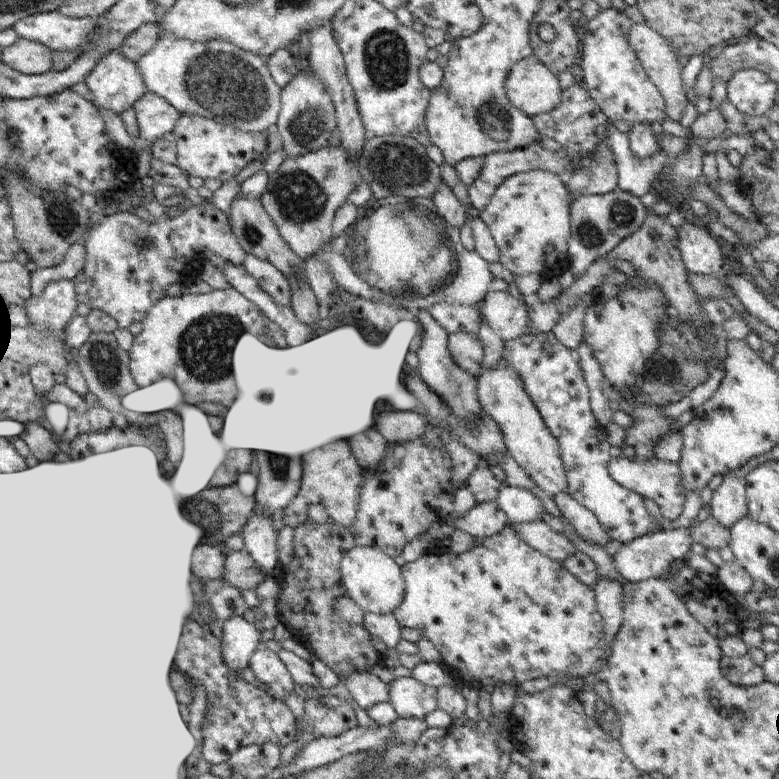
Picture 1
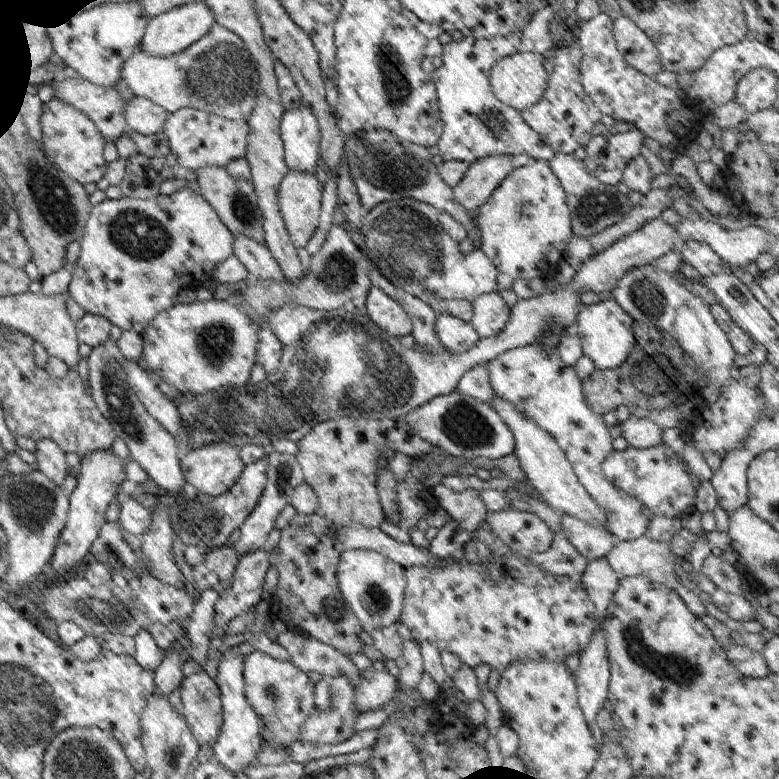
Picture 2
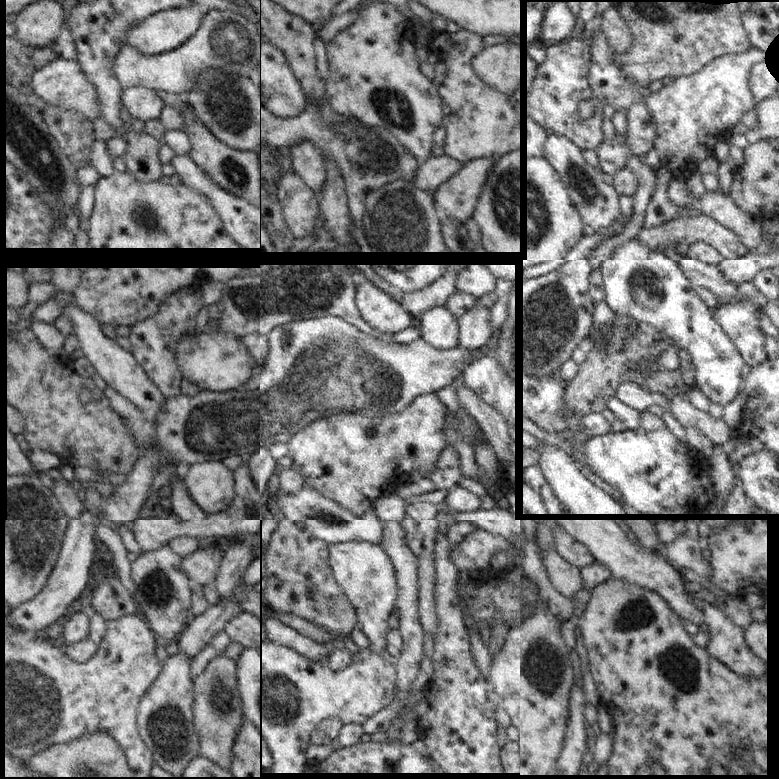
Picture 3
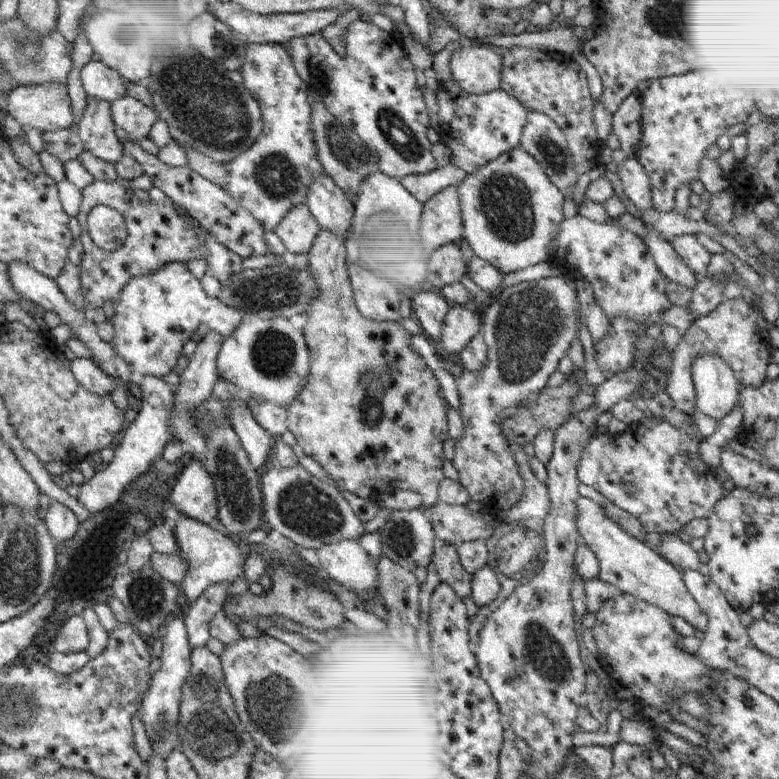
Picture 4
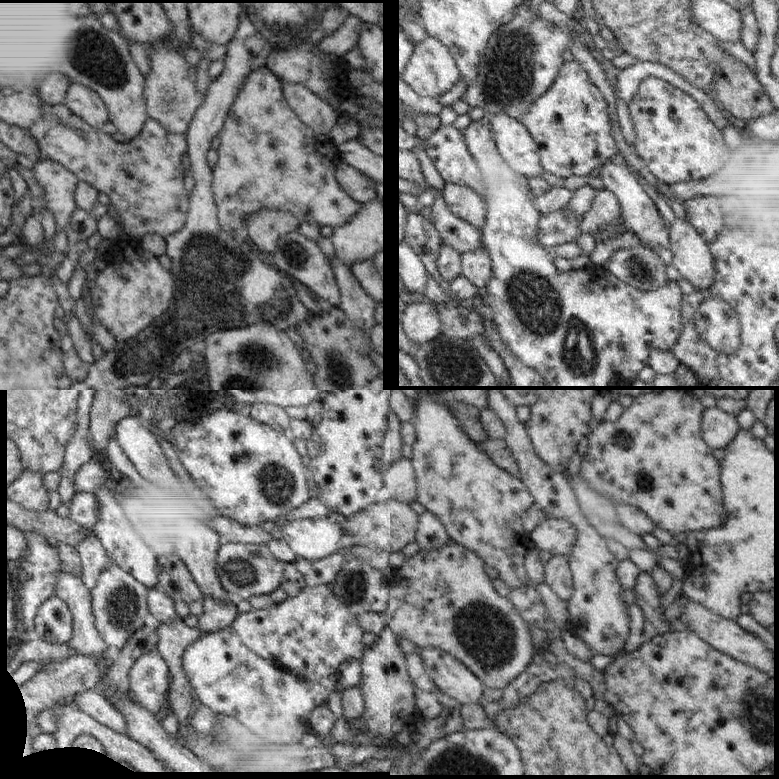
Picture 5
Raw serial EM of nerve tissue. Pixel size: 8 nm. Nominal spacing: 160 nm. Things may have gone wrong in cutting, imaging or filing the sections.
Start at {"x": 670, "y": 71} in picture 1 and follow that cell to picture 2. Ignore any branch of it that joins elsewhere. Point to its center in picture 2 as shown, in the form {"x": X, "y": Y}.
{"x": 637, "y": 50}

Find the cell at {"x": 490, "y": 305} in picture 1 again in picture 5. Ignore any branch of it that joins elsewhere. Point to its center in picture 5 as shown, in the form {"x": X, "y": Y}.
{"x": 421, "y": 323}

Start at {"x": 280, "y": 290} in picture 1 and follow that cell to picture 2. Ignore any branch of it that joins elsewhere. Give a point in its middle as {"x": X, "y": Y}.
{"x": 256, "y": 258}

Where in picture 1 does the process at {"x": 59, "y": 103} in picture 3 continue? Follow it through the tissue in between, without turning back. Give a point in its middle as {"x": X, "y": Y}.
{"x": 117, "y": 85}

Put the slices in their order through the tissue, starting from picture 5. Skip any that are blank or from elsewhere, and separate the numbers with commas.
5, 4, 3, 2, 1

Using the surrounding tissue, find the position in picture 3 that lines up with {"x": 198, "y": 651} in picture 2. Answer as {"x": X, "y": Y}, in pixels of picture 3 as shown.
{"x": 202, "y": 648}

